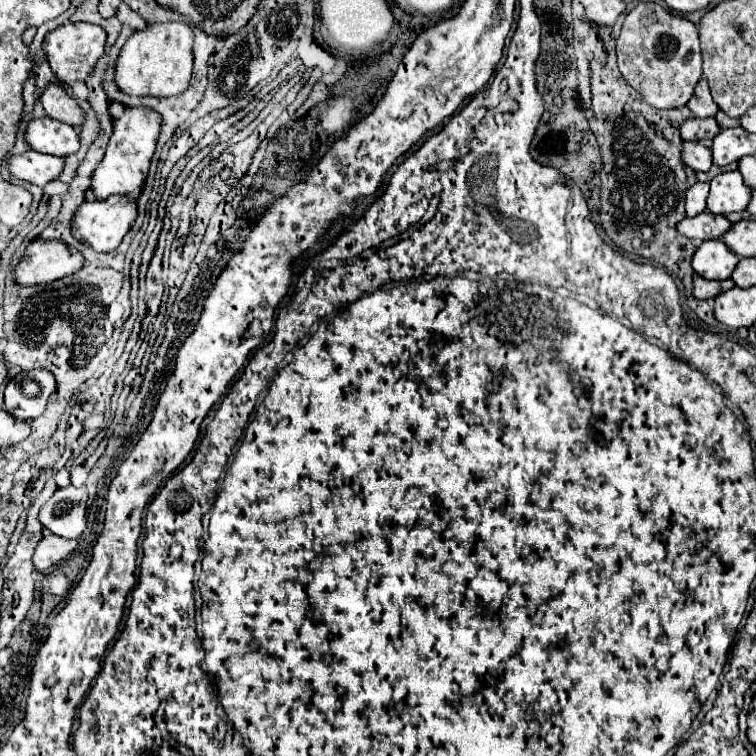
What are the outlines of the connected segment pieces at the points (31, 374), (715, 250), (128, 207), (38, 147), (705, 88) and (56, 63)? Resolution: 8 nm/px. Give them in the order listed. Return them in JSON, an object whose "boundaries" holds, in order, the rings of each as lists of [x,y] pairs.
{"boundaries":[[[[47,369],[19,373],[5,387],[5,409],[17,419],[31,421],[45,411],[55,391],[57,381]]],[[[719,239],[719,241],[703,241],[695,255],[693,255],[693,269],[705,279],[729,279],[737,267],[739,259],[729,247]]],[[[113,195],[113,197],[103,199],[103,201],[85,201],[77,209],[71,229],[79,241],[85,241],[95,251],[107,253],[107,251],[117,249],[121,239],[131,231],[135,219],[137,219],[137,201],[133,197],[127,197],[127,195]]],[[[51,117],[33,119],[25,131],[25,139],[31,149],[57,157],[67,157],[79,151],[79,135],[71,125],[55,121]]],[[[701,79],[701,83],[697,83],[697,91],[693,95],[693,99],[687,103],[687,107],[691,109],[691,113],[695,117],[715,117],[719,107],[711,97],[709,85],[705,83],[705,79]]],[[[65,23],[65,25],[59,25],[55,31],[51,31],[45,37],[43,49],[45,49],[47,63],[51,71],[57,75],[57,79],[71,85],[75,81],[85,81],[93,73],[97,61],[105,55],[105,41],[107,41],[107,31],[99,25]]]]}

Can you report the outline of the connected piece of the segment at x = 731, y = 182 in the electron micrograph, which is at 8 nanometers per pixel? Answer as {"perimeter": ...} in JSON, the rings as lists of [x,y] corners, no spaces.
{"perimeter":[[[739,171],[721,173],[711,181],[707,209],[719,215],[745,211],[751,201],[751,193],[753,189],[745,185],[743,175]]]}

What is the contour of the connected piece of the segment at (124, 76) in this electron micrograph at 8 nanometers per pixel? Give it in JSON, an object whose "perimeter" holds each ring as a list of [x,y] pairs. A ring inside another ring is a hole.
{"perimeter":[[[151,23],[133,33],[121,49],[115,81],[129,95],[171,97],[187,91],[193,71],[193,29],[187,23]]]}

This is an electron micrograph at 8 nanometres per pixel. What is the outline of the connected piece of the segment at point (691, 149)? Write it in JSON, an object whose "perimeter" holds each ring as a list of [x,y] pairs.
{"perimeter":[[[685,141],[683,143],[683,161],[687,163],[687,167],[695,171],[709,171],[709,167],[713,165],[711,149],[695,141]]]}

